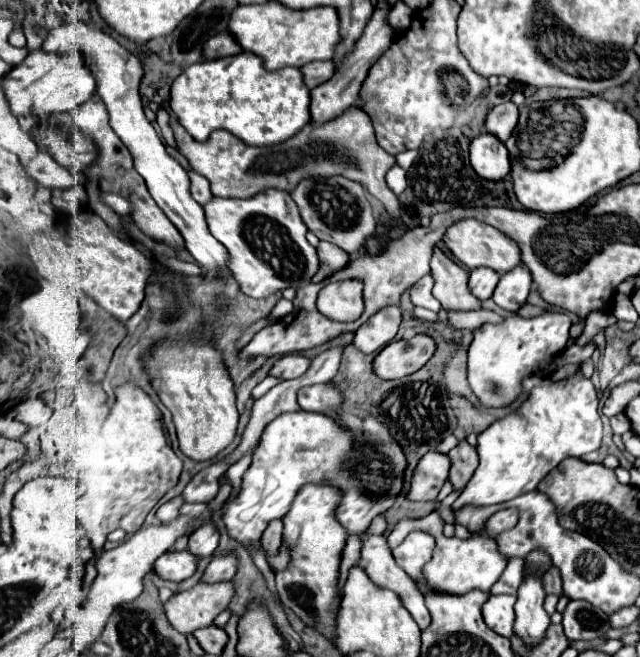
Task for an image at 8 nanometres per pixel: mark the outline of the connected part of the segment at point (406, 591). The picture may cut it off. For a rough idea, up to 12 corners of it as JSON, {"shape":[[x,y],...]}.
{"shape":[[364,537],[360,567],[398,593],[418,627],[430,611],[416,583],[400,569],[386,537]]}

